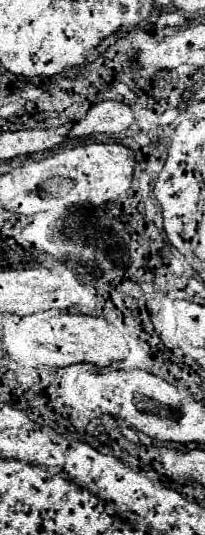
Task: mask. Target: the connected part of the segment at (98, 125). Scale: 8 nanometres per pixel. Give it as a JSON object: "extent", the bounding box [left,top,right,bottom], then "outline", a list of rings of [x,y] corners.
{"extent":[84,100,134,136],"outline":[[[102,100],[96,102],[98,106],[92,106],[86,114],[84,122],[84,136],[90,134],[118,134],[124,132],[132,122],[134,114],[132,108],[118,100]]]}

